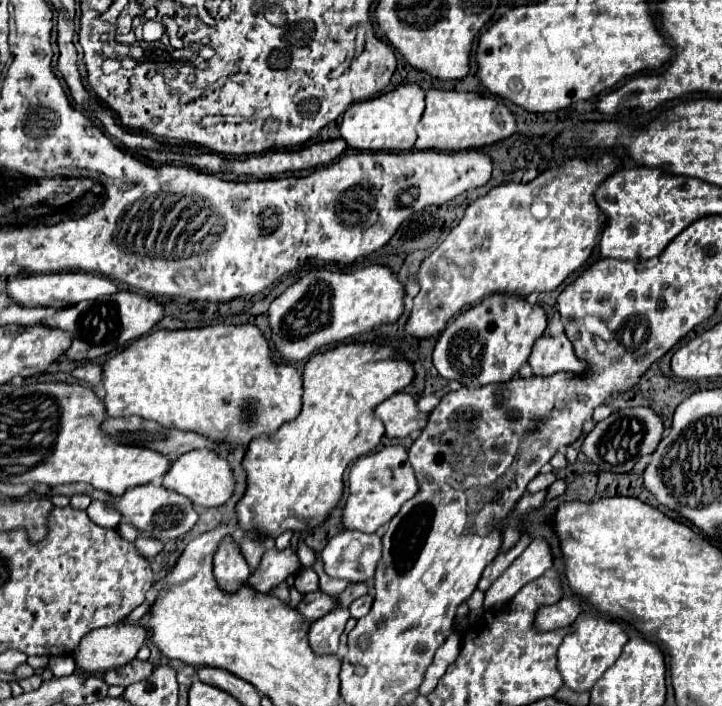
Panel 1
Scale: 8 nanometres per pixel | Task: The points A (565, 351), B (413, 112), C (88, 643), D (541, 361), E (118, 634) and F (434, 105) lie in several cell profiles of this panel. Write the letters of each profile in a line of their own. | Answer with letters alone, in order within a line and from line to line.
A D
B
C E
F

